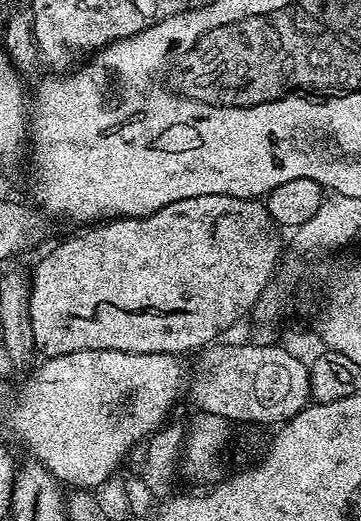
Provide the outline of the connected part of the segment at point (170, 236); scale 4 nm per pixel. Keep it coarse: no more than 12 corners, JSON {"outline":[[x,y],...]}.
{"outline":[[173,201],[29,275],[40,356],[182,356],[255,306],[266,202]]}

